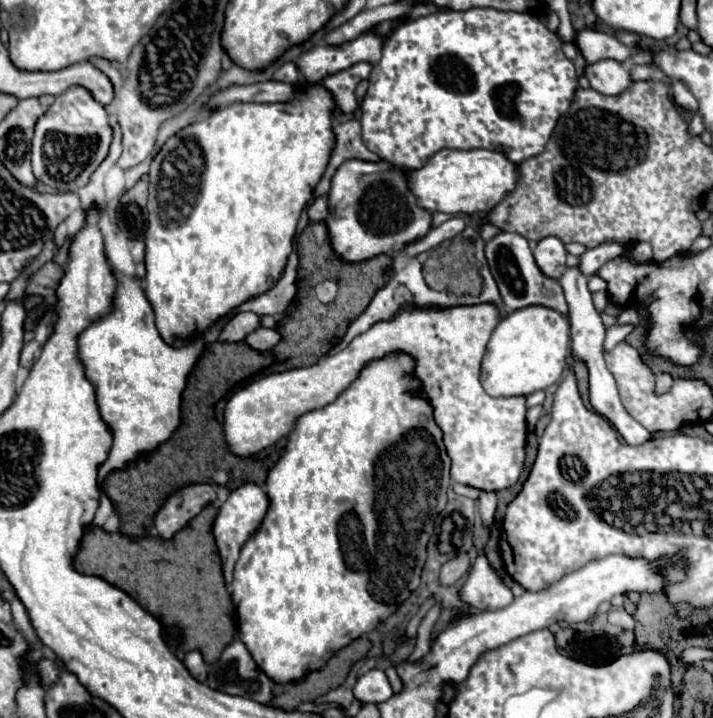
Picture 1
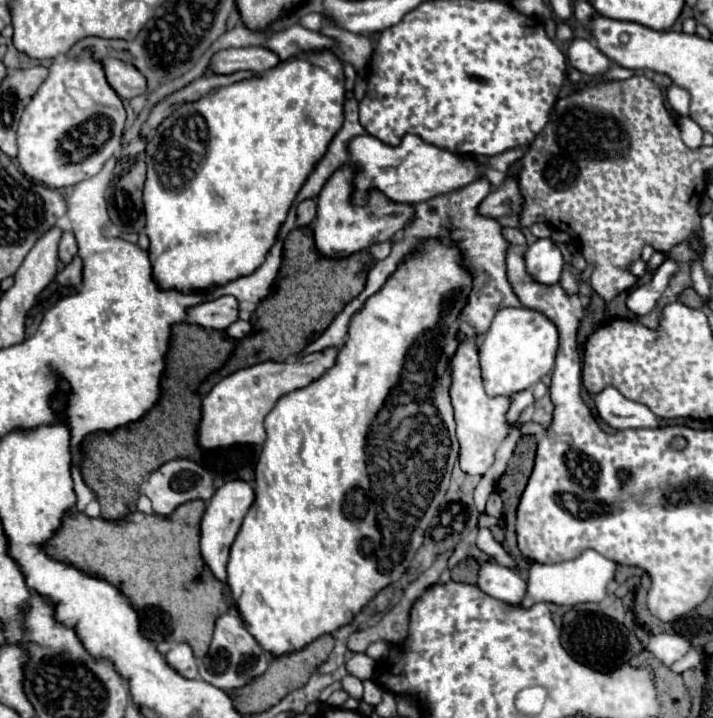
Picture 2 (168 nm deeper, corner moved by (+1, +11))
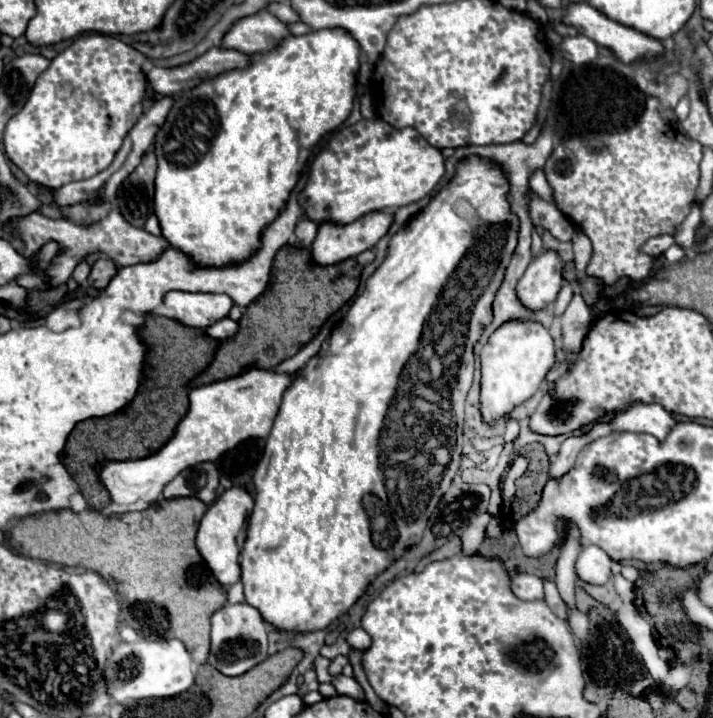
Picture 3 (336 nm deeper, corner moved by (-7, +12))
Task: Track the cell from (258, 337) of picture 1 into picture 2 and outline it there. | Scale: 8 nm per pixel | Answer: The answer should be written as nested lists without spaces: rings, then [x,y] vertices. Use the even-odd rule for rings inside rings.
[[[234,321],[224,333],[228,337],[232,337],[232,339],[242,339],[242,337],[246,337],[246,335],[252,333],[252,327],[250,327],[248,321]]]

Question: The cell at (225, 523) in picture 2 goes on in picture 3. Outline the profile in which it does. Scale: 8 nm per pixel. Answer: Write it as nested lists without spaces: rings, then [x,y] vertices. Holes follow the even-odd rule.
[[[234,486],[234,488],[226,490],[222,496],[218,496],[218,500],[206,510],[206,514],[200,520],[198,550],[222,586],[228,586],[228,584],[234,584],[240,580],[238,556],[242,550],[244,528],[252,514],[252,508],[254,508],[254,498],[246,492],[246,488]]]

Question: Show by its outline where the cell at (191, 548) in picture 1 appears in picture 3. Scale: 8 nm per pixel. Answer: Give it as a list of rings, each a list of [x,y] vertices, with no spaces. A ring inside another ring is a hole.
[[[176,498],[162,500],[156,508],[144,512],[126,512],[104,516],[96,510],[72,512],[72,510],[50,510],[40,516],[28,516],[20,520],[12,530],[6,532],[6,542],[18,550],[22,556],[30,556],[44,562],[54,562],[62,566],[80,566],[84,570],[94,570],[102,578],[116,584],[122,596],[122,616],[128,624],[148,640],[178,638],[184,642],[188,652],[198,664],[204,664],[210,652],[210,618],[226,604],[226,590],[218,584],[204,558],[196,548],[196,532],[206,504],[198,498]]]

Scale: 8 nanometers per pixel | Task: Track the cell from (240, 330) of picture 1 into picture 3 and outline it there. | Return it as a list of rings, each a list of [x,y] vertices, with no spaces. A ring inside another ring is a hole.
[[[168,292],[164,304],[174,310],[174,318],[192,328],[208,328],[218,320],[228,318],[234,302],[226,294],[204,292]]]

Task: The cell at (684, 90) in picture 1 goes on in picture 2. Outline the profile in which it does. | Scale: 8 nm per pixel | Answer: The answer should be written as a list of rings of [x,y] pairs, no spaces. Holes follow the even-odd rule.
[[[672,85],[672,87],[668,89],[668,103],[670,103],[670,107],[672,107],[678,115],[682,115],[682,117],[688,115],[690,97],[688,97],[688,93],[686,93],[684,89],[678,89],[676,85]]]

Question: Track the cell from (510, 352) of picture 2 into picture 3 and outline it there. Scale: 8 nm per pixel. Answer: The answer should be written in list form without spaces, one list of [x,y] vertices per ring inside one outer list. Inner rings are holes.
[[[510,320],[510,324],[502,324],[502,328],[496,328],[494,334],[488,338],[488,342],[482,348],[480,354],[482,360],[482,388],[480,388],[480,410],[484,420],[498,420],[500,416],[512,412],[516,406],[526,402],[542,384],[544,376],[556,362],[556,346],[550,336],[550,332],[532,320]]]

